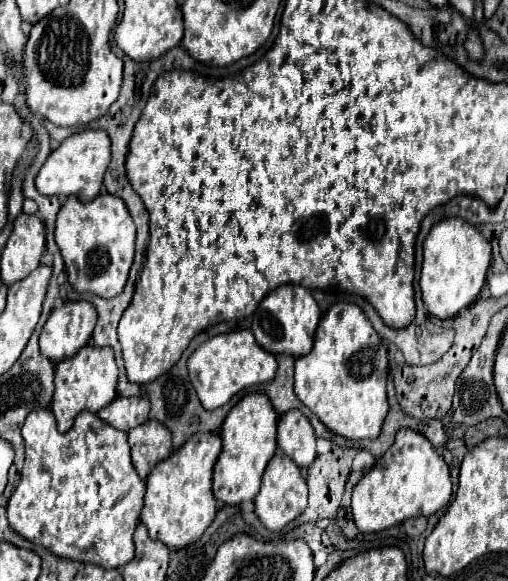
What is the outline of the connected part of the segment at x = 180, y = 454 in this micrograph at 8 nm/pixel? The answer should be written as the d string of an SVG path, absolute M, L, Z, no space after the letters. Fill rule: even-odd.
M196 434L182 448L170 454L170 458L156 464L146 480L144 508L140 512L140 522L148 528L152 540L160 540L168 548L184 548L196 542L214 522L218 502L212 494L212 468L220 452L220 434Z

